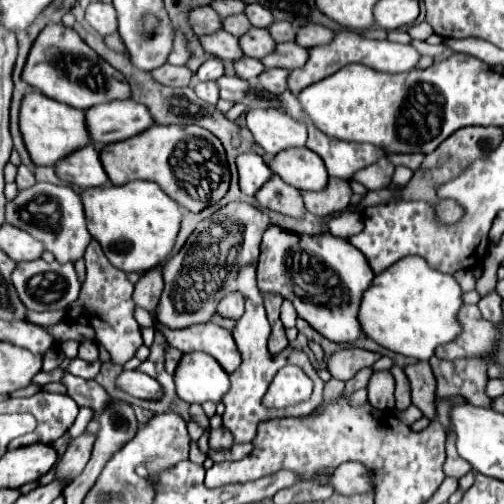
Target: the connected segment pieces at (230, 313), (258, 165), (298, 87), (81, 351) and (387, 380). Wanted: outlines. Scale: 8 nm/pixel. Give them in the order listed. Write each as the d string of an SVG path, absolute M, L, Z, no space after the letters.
M230 293L218 305L218 315L224 319L238 321L242 313L244 313L244 297L240 297L240 293Z
M256 153L238 155L236 167L238 167L238 185L244 195L254 195L260 189L260 185L264 185L264 181L268 181L268 177L272 175L270 167Z
M342 29L338 33L334 33L334 39L326 45L316 45L316 47L310 47L308 49L308 61L290 71L290 77L288 77L288 89L298 95L302 89L310 87L312 83L318 83L322 79L326 79L328 75L336 73L340 67L348 65L348 63L362 63L366 67L372 67L376 71L386 71L386 73L402 73L402 71L408 71L412 67L418 65L418 59L420 59L420 53L410 47L410 45L402 45L402 43L392 43L392 41L376 41L376 39L366 39L354 31L348 31L348 29Z
M82 341L78 349L78 357L86 361L96 361L98 359L98 346L94 341Z
M376 371L368 383L368 401L376 409L394 409L394 377L390 371Z

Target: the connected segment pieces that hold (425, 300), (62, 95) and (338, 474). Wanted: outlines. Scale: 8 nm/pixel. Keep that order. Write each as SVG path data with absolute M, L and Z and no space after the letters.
M418 255L404 257L376 275L360 301L360 329L380 347L394 353L428 361L434 349L460 333L456 313L462 307L462 289L452 275L444 275Z
M48 23L40 31L40 35L30 47L22 79L30 87L40 89L40 93L48 95L50 99L56 99L82 111L98 103L130 97L130 85L124 81L124 77L120 77L120 73L112 65L98 57L74 29L64 27L62 23Z
M344 463L332 475L332 487L338 495L356 495L356 493L370 493L372 481L368 469L360 463Z

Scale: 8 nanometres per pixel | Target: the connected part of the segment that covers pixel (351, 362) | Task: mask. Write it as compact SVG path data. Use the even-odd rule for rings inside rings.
M348 347L348 349L338 349L336 353L332 353L326 361L326 367L332 377L336 377L340 381L348 381L360 369L374 365L378 359L380 359L378 353L358 349L358 347Z

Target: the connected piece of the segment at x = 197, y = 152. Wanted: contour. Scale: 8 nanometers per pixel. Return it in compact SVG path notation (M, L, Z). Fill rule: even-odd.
M152 125L128 141L104 145L100 161L114 185L134 179L154 181L170 199L194 213L218 203L230 185L230 169L222 143L210 131L194 125Z

